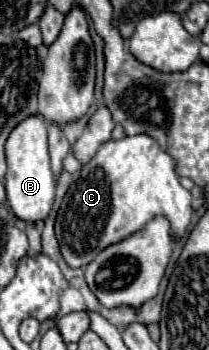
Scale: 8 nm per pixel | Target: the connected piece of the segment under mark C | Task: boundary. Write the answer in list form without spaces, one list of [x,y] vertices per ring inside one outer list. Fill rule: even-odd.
[[[147,133],[139,135],[127,135],[119,141],[107,141],[99,147],[97,155],[81,169],[79,179],[69,187],[57,215],[55,233],[57,241],[61,245],[61,253],[69,267],[83,267],[93,257],[109,247],[109,243],[117,243],[117,239],[125,239],[125,235],[131,235],[133,231],[139,231],[145,227],[149,219],[155,215],[165,215],[173,227],[173,235],[181,237],[187,231],[187,225],[191,221],[191,193],[181,187],[179,175],[175,169],[175,159],[161,149],[157,139],[153,139]]]

